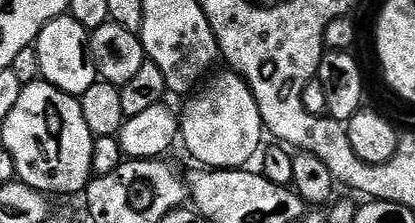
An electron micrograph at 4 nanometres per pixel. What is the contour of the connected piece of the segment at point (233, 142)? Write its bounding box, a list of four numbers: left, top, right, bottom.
[179,73,266,171]

